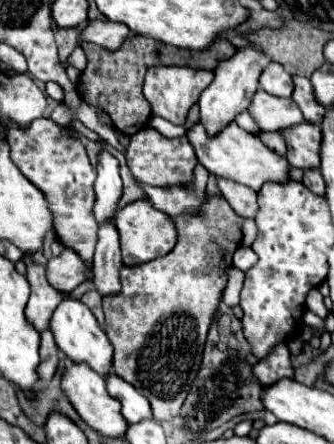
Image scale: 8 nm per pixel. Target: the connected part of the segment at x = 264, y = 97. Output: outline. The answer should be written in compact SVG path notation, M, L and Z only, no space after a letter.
M259 89L249 105L249 113L263 131L281 131L303 123L303 113L293 99L281 99Z

